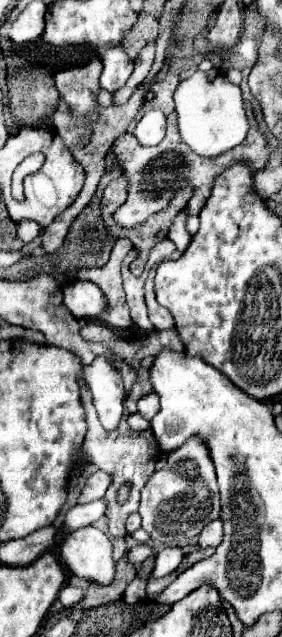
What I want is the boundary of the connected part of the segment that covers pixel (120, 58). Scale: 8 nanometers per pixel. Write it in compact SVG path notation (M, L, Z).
M108 48L102 56L102 64L104 70L100 76L100 86L110 92L122 88L134 68L134 60L122 48Z

